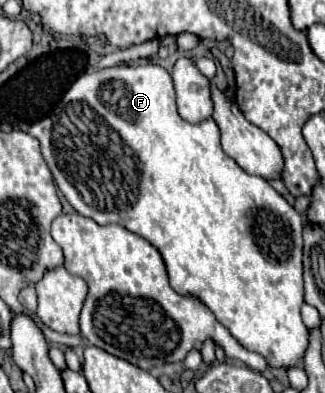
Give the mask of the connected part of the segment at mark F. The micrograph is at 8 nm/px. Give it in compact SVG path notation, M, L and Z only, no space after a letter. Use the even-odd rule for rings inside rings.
M118 64L112 68L96 70L92 74L80 76L64 94L60 100L60 116L48 116L44 120L38 120L34 124L18 124L20 130L36 136L42 146L42 154L54 174L54 182L64 194L64 198L70 202L70 206L86 216L96 220L98 224L120 224L126 230L146 238L152 246L156 246L166 262L168 278L172 288L182 296L194 296L198 298L210 312L224 324L230 334L250 352L258 352L266 356L266 362L274 368L294 368L298 366L298 360L302 362L304 352L308 348L308 328L302 322L300 306L304 304L303 283L303 218L298 214L264 178L246 174L236 160L232 160L220 144L220 130L212 118L208 118L202 124L190 124L176 112L176 98L174 98L174 84L172 76L158 64L140 64L140 66L126 66Z

